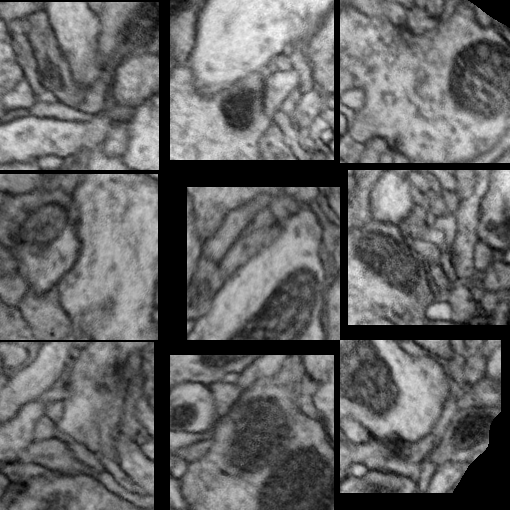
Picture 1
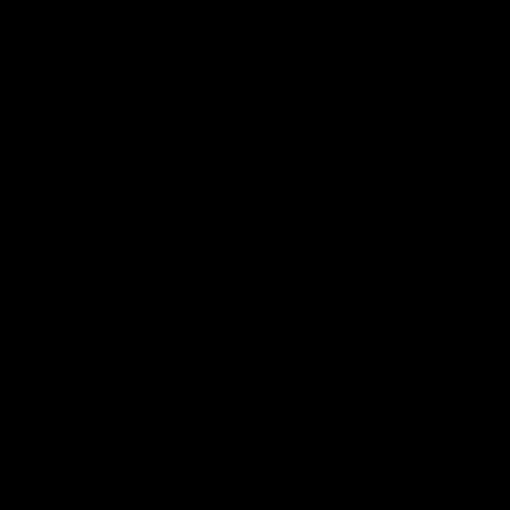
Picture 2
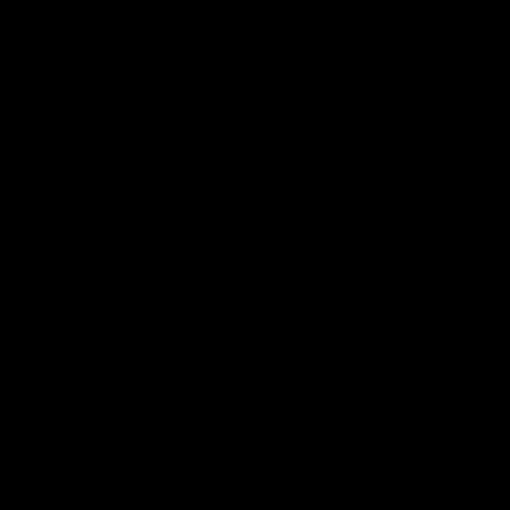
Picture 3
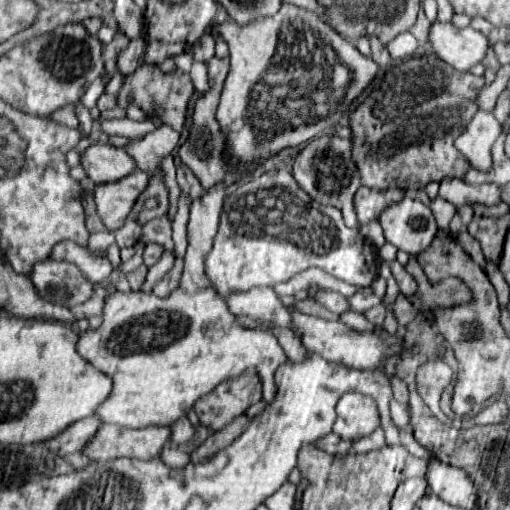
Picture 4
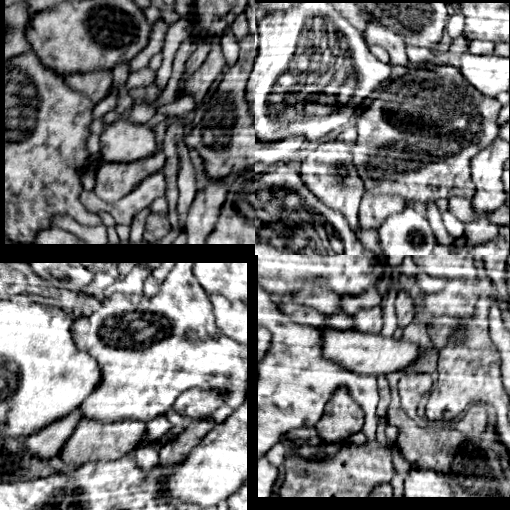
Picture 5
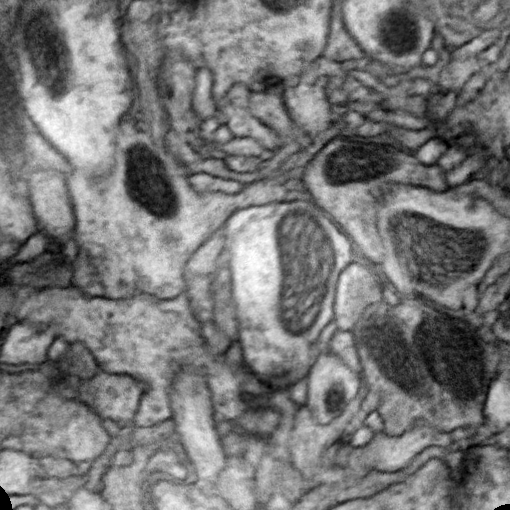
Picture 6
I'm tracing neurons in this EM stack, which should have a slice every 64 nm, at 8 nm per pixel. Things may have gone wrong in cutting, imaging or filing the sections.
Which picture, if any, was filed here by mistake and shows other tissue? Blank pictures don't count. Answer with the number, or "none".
none

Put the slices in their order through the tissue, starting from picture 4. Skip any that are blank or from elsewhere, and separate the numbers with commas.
4, 5, 6, 1

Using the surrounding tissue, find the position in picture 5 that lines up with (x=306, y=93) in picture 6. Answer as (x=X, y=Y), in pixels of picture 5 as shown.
(x=122, y=140)

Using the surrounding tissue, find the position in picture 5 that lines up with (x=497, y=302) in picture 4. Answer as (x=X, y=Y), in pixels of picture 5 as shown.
(x=490, y=312)

